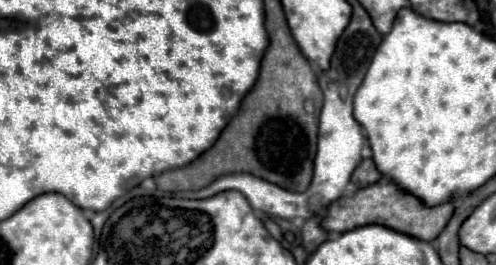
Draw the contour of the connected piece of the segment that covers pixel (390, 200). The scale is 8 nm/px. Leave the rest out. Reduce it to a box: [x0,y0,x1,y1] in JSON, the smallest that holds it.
[322,180,454,240]

